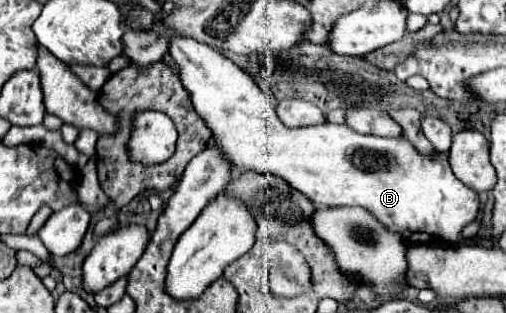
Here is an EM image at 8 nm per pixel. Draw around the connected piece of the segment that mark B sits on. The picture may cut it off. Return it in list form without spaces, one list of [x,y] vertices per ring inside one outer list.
[[[172,33],[168,53],[180,69],[180,81],[184,89],[190,93],[196,113],[204,119],[206,127],[210,127],[212,137],[218,143],[218,149],[222,151],[222,157],[226,157],[226,161],[234,171],[256,171],[256,173],[276,175],[296,191],[304,193],[314,205],[366,207],[388,229],[394,229],[398,233],[422,231],[428,235],[436,235],[448,243],[460,243],[460,245],[468,243],[466,239],[460,237],[460,231],[464,225],[476,219],[480,199],[478,193],[474,193],[462,181],[456,179],[448,159],[442,153],[434,153],[432,157],[422,157],[404,137],[384,139],[384,137],[360,135],[346,125],[334,125],[330,121],[296,129],[284,127],[278,121],[276,109],[272,107],[270,99],[262,93],[260,85],[212,45],[206,45],[202,41],[196,41],[180,33]]]

